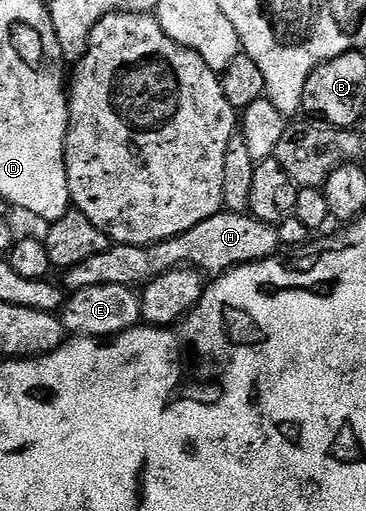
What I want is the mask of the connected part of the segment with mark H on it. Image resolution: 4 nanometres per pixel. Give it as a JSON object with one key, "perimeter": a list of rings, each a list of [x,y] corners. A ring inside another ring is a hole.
{"perimeter":[[[221,210],[206,218],[206,222],[198,222],[198,226],[186,230],[186,234],[178,234],[157,244],[112,244],[102,250],[102,254],[94,254],[81,264],[68,265],[62,284],[69,293],[84,290],[86,286],[106,284],[132,288],[149,284],[154,278],[166,274],[166,270],[181,266],[199,268],[204,274],[219,274],[230,271],[237,264],[266,260],[277,255],[280,247],[280,234],[273,225],[262,222],[248,212]]]}

